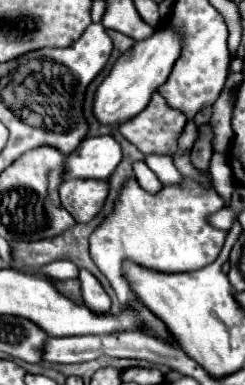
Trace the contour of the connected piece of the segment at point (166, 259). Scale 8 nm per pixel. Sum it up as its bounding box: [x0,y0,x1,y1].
[90,176,228,302]

